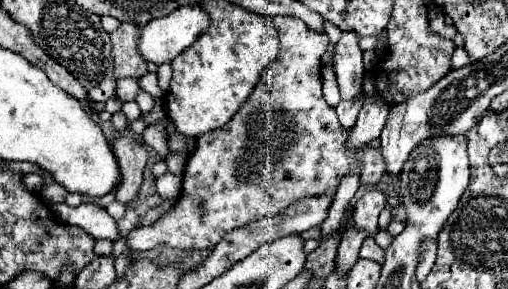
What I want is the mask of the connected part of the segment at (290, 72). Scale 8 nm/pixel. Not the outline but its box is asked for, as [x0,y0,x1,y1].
[127,16,357,252]

